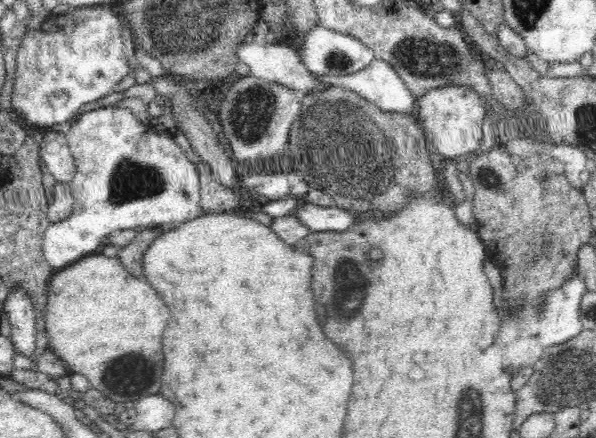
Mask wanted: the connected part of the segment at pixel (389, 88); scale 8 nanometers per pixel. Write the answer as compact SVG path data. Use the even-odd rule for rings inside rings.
M374 58L365 69L361 69L361 71L357 71L357 73L349 75L341 75L340 77L317 76L317 74L314 73L313 77L315 77L317 81L321 81L323 85L344 88L351 93L354 92L357 96L369 101L375 108L379 108L379 110L383 112L401 113L410 116L411 113L416 113L417 98L413 97L409 88L407 88L403 80L399 78L399 74L394 70L394 67L391 67L391 64L385 60L381 61L380 59Z

